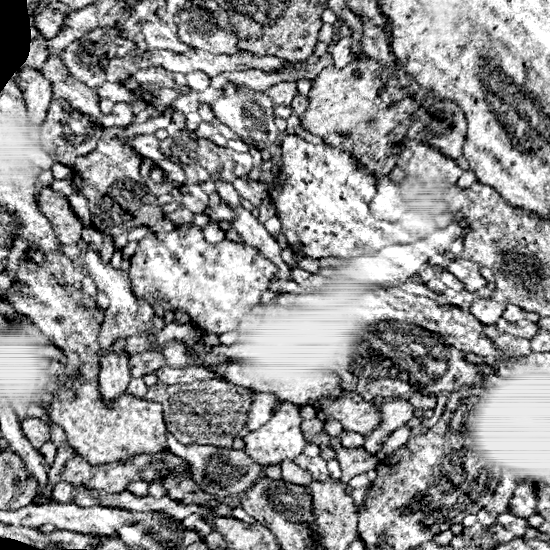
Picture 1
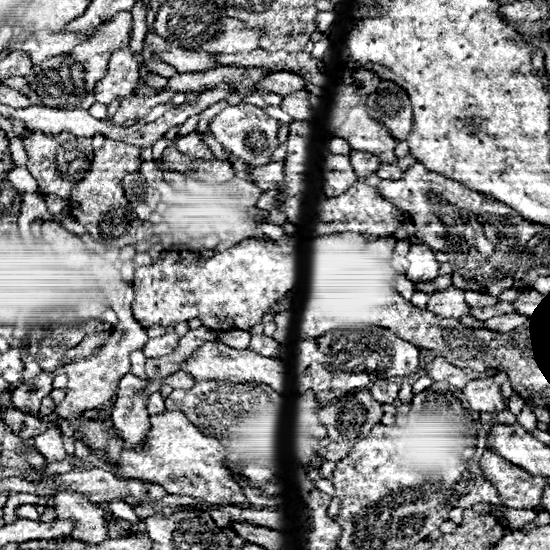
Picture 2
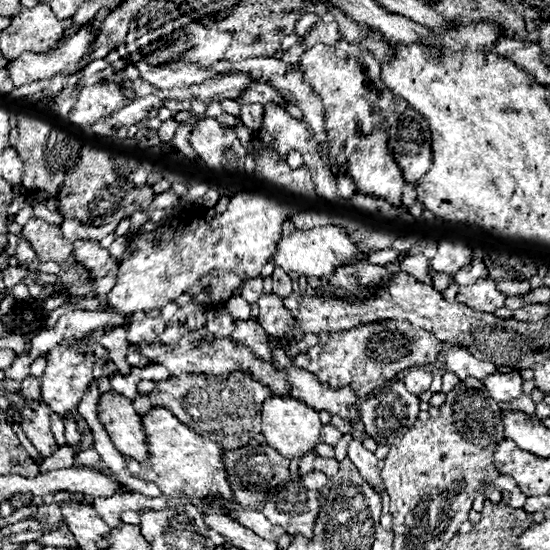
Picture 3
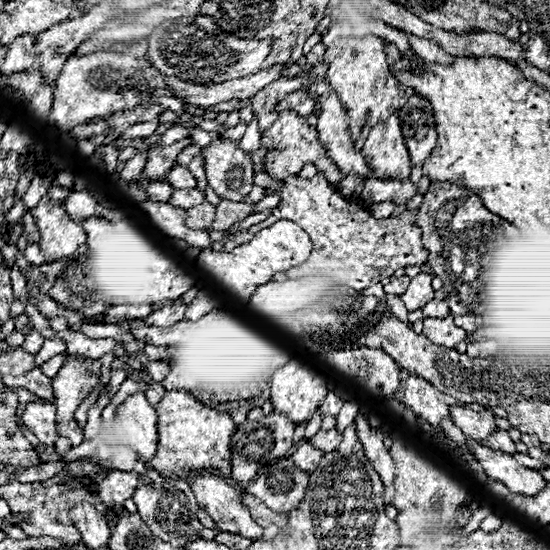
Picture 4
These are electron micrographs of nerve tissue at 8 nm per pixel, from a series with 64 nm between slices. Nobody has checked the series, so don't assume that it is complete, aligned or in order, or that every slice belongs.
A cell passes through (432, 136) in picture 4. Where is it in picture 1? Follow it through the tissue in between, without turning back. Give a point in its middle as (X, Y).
(443, 124)

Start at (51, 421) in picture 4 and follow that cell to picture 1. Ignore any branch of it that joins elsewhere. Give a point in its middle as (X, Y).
(38, 434)

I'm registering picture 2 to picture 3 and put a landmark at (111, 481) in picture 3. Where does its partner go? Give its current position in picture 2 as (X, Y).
(115, 481)

